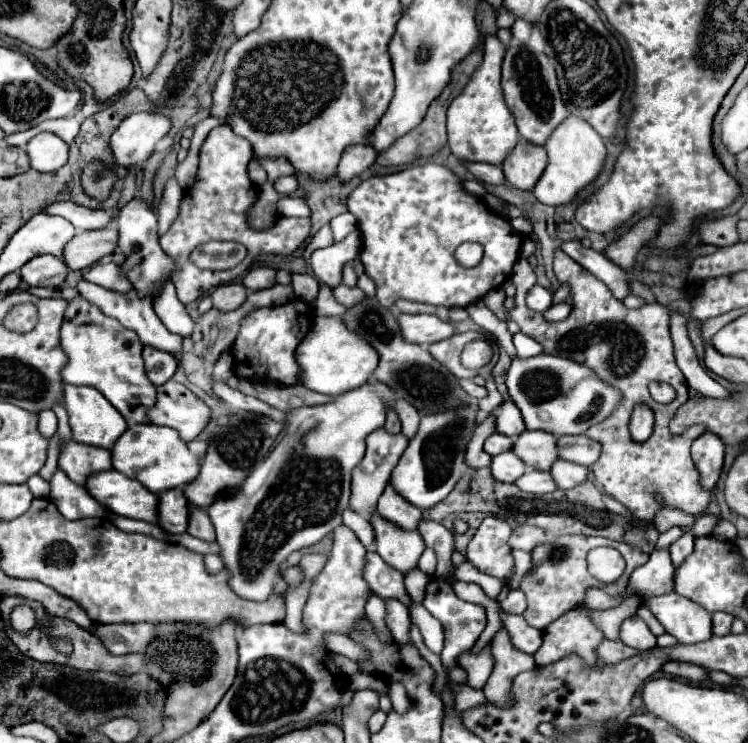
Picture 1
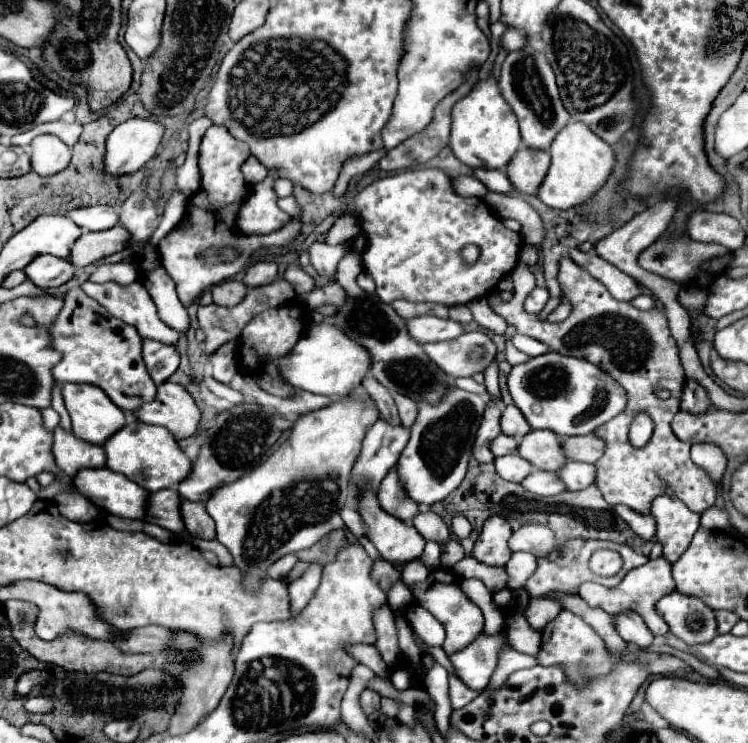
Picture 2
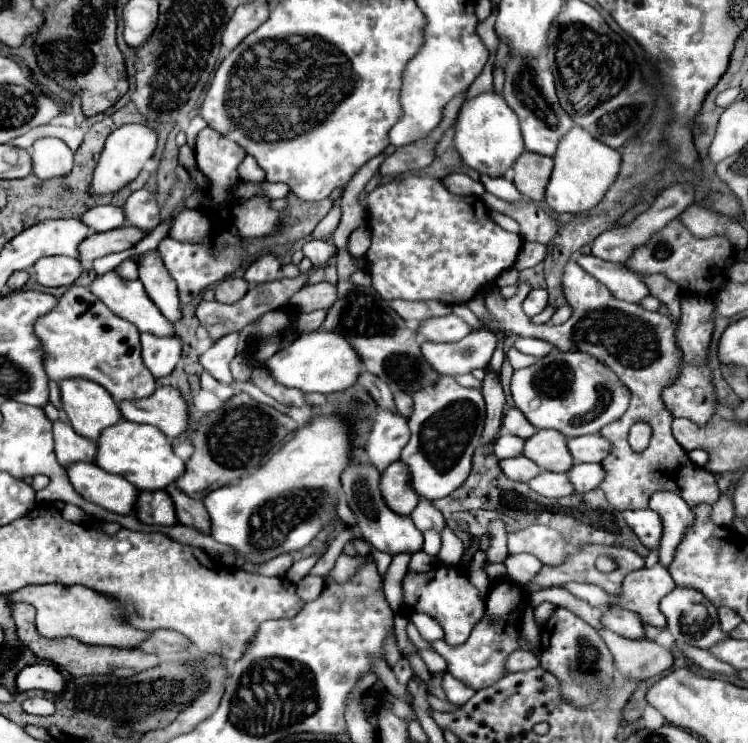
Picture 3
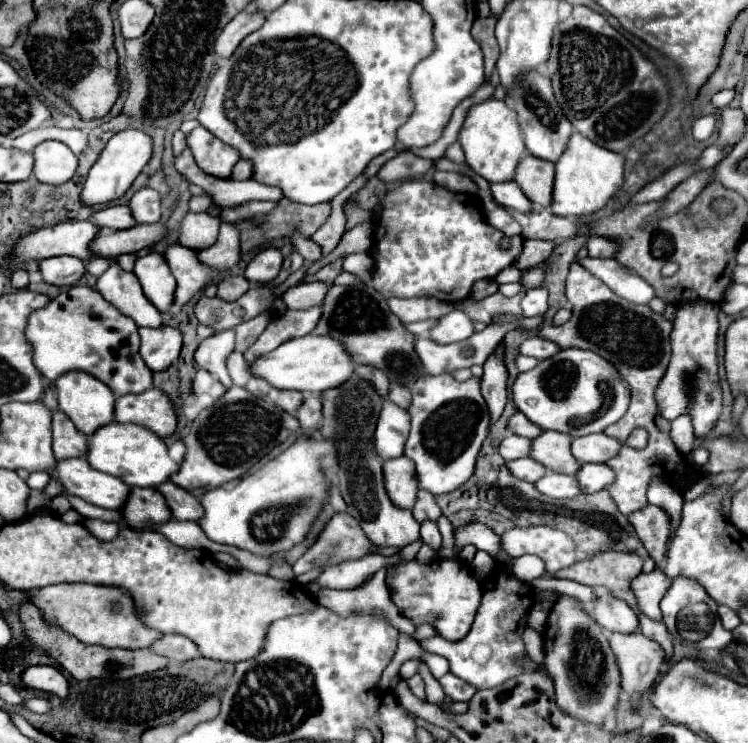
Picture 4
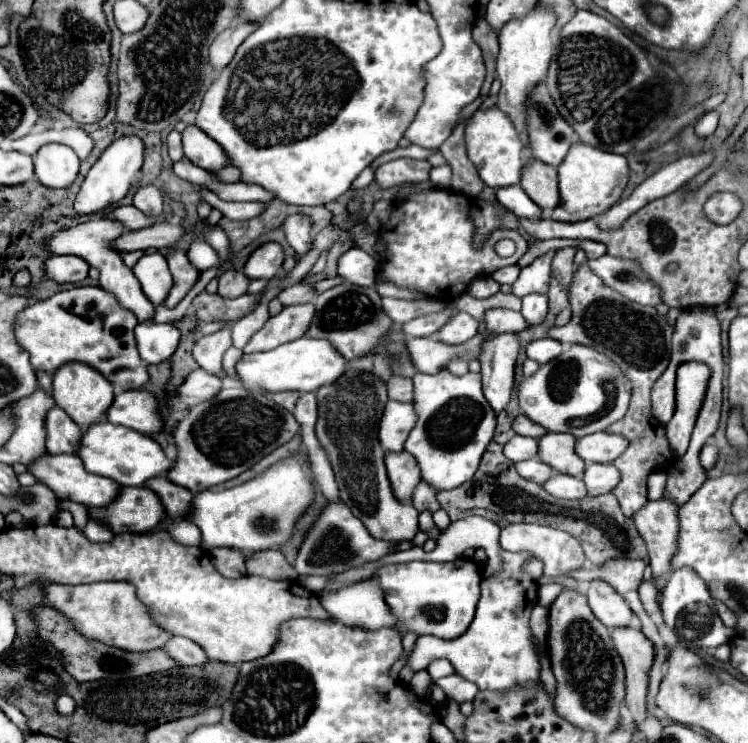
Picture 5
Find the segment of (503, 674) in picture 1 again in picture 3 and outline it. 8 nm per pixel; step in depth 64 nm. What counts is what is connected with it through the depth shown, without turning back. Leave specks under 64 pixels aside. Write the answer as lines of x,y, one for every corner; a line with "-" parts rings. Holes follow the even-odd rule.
516,650
508,656
506,660
506,672
518,672
518,670
530,670
530,668
536,668
539,666
539,659
530,654
530,652
522,652
522,650

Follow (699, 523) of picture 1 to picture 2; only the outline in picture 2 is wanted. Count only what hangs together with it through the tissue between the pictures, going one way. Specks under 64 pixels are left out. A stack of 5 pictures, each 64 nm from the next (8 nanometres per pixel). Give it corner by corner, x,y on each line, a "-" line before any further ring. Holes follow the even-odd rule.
708,508
708,512
702,514
700,518
700,526
706,528
706,530
724,530
728,528
728,514
726,510
720,510
720,508

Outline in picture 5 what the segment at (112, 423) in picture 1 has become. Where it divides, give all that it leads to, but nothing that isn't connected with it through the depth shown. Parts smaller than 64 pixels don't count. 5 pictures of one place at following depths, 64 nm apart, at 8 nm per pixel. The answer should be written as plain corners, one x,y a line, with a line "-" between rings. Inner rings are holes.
66,364
60,368
60,372
54,374
54,400
56,406
60,406
80,428
90,428
96,422
102,422
106,418
108,406
112,406
114,398
114,386
102,380
94,368
88,368
86,364

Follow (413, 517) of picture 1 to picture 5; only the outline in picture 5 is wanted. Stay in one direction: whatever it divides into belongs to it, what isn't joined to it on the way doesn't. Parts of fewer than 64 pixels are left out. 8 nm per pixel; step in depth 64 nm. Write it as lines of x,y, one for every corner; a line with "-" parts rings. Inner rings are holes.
400,452
400,454
386,454
384,462
396,500
400,502
412,500
412,492
420,482
420,468
416,468
416,460
412,460
408,452

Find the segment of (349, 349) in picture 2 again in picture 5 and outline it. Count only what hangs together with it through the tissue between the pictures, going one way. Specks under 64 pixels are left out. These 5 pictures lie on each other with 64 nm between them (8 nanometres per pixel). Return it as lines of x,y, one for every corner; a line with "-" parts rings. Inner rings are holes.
302,336
270,352
258,352
252,356
244,354
236,370
244,386
254,384
268,392
284,392
284,390
316,392
326,384
334,384
348,370
348,360
344,360
344,356
340,356
340,352
328,340

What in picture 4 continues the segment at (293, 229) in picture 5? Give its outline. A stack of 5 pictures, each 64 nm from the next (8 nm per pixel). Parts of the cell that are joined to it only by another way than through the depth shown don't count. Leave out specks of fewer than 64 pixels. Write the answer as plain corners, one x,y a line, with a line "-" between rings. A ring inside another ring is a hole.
292,236
292,244
294,244
294,248
304,256
304,260
316,262
316,260
322,258
322,246
318,246
316,242
312,242
310,238

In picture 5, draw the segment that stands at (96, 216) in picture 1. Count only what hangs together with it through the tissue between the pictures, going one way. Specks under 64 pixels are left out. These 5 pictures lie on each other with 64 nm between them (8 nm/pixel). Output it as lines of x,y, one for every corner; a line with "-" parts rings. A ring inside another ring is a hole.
118,206
112,212
108,212
106,218
124,224
124,228
128,228
128,230
138,230
138,228
144,228
144,226
150,226
156,222
156,220
148,220
148,216
144,216
134,206

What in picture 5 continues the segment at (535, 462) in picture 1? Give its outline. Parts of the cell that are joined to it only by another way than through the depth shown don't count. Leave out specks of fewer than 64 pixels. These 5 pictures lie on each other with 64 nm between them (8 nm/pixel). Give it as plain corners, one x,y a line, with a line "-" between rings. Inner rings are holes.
548,432
538,438
538,458
548,464
552,470
570,476
582,476
586,464
574,452
574,436

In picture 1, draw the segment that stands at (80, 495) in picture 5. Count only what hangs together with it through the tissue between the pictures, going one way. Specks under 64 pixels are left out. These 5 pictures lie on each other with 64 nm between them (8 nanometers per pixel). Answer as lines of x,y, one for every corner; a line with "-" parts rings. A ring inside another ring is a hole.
108,470
90,476
86,482
86,490
92,494
92,498
96,498
118,516
158,524
158,494
148,492
148,488
144,488
138,480
128,480
128,476
116,470

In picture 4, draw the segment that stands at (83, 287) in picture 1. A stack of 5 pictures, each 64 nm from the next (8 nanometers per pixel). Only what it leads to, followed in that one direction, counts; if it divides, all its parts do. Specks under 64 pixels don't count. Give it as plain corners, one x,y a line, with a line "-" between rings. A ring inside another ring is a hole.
112,264
96,282
96,290
106,302
116,306
120,314
132,318
140,328
162,328
164,316
154,308
154,304
144,296
138,278
130,272
120,270

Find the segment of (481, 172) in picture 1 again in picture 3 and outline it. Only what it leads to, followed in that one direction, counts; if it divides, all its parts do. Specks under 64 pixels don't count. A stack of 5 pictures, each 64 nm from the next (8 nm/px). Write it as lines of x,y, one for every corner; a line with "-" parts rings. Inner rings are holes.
480,174
480,182
484,184
484,188
486,188
490,194
494,194
494,196
498,196
498,198
502,198
502,200
512,202
512,200
520,200
520,198
522,198
520,192
516,190
516,186
512,184
512,180
506,180
504,176

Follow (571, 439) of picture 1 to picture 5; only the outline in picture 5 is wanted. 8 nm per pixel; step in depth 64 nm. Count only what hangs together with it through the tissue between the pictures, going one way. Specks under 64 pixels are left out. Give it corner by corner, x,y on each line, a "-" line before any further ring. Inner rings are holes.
598,432
592,436
584,436
576,440
576,454
586,462
612,462
628,448
628,440
624,436

